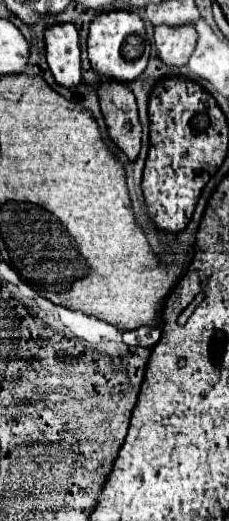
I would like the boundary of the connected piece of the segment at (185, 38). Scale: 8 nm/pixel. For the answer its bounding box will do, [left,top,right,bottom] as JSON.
[155,24,197,68]

